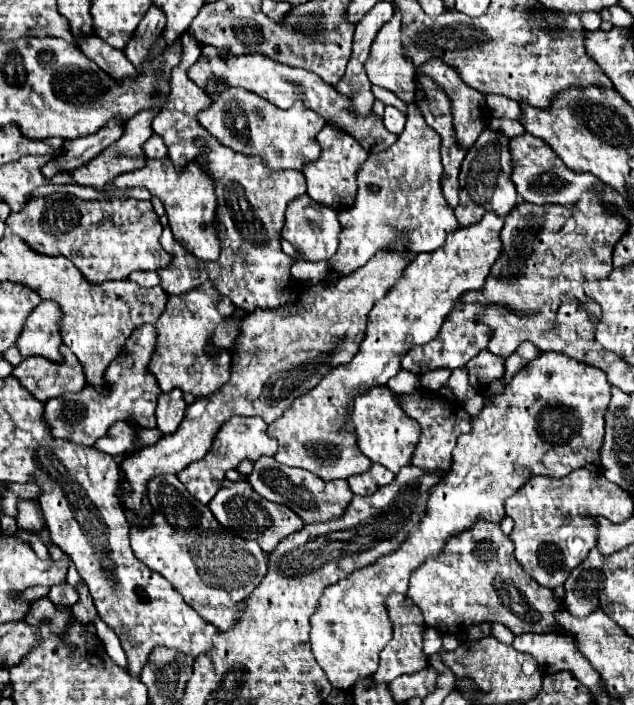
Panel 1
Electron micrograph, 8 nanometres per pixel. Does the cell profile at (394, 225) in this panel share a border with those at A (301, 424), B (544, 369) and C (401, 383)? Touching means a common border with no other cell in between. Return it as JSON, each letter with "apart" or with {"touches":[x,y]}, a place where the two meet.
{"A":{"touches":[437,247]},"B":"apart","C":"apart"}

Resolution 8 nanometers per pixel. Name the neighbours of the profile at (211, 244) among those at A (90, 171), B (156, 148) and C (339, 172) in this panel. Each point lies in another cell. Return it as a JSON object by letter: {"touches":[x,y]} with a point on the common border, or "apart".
{"A":{"touches":[122,173]},"B":{"touches":[156,158]},"C":"apart"}

